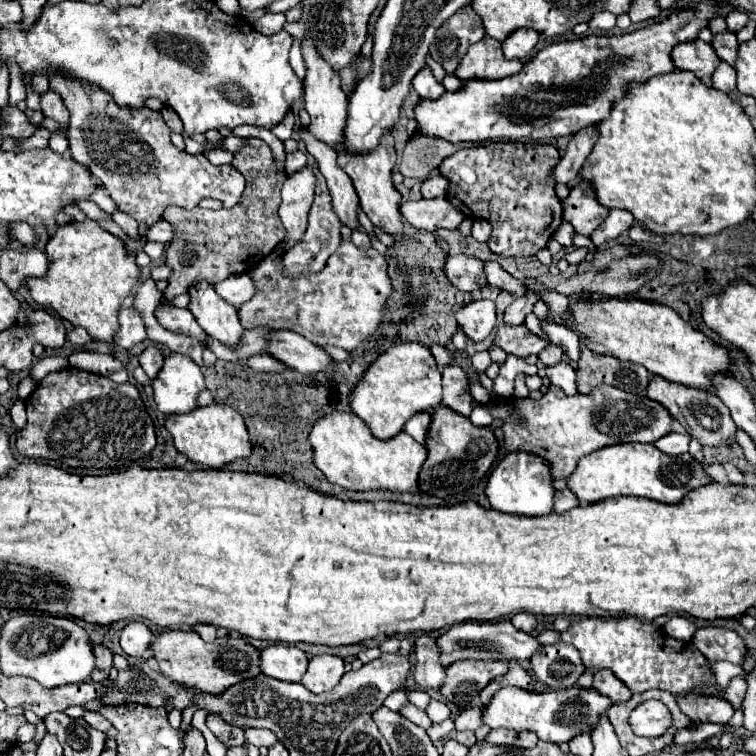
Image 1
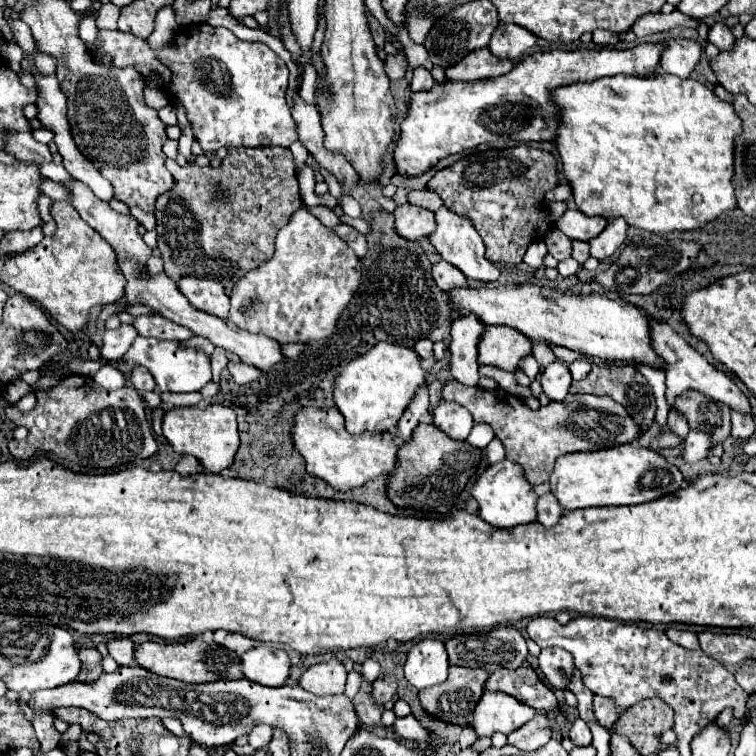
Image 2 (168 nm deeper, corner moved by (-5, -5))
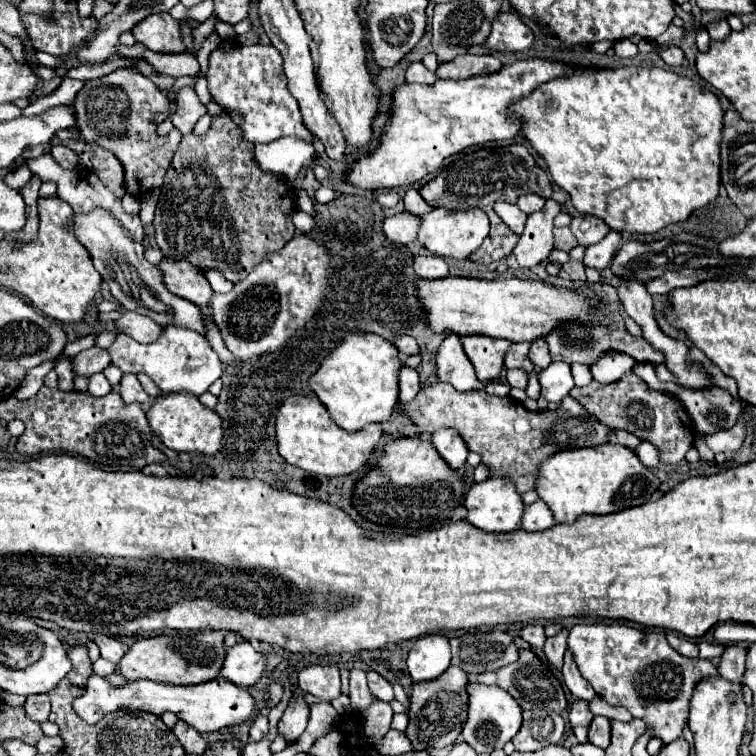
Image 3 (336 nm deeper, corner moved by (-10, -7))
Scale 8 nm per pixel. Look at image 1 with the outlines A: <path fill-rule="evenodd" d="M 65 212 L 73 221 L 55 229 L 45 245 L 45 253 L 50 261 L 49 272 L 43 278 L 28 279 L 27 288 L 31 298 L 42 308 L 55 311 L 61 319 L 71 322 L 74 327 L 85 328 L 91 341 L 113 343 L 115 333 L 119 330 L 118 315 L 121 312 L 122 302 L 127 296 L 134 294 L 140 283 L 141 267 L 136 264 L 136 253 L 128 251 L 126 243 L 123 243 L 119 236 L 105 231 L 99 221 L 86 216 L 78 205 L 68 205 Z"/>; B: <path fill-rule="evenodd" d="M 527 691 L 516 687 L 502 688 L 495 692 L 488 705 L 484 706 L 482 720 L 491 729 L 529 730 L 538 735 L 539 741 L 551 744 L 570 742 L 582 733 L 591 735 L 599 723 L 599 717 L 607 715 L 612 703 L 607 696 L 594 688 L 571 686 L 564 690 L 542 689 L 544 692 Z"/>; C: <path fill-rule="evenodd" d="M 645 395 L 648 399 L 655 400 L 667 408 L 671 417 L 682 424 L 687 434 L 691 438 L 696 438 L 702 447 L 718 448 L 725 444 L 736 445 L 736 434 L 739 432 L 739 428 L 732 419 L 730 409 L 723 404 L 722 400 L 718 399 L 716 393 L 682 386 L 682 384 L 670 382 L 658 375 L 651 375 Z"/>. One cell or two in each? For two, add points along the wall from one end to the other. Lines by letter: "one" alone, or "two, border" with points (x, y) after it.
A: one
B: one
C: one

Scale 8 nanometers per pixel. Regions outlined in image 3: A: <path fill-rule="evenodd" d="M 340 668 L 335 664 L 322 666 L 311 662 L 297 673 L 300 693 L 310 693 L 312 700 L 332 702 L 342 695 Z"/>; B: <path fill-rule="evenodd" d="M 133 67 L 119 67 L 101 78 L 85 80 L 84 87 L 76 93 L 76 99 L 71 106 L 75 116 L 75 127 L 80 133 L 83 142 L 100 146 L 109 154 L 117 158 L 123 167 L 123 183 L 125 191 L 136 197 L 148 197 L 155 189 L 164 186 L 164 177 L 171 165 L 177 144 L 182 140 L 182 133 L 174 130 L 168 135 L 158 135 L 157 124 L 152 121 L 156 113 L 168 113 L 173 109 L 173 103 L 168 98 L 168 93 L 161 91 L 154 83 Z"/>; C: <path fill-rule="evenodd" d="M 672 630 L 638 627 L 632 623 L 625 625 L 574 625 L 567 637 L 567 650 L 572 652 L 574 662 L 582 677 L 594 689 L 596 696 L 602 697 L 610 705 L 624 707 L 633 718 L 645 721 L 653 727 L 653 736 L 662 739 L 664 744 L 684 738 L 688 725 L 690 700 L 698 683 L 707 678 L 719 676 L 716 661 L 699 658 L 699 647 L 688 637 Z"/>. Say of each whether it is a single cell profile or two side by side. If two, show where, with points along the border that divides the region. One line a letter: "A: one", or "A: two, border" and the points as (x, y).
A: one
B: one
C: two, border (665, 631), (664, 636), (672, 647), (685, 656), (698, 658)

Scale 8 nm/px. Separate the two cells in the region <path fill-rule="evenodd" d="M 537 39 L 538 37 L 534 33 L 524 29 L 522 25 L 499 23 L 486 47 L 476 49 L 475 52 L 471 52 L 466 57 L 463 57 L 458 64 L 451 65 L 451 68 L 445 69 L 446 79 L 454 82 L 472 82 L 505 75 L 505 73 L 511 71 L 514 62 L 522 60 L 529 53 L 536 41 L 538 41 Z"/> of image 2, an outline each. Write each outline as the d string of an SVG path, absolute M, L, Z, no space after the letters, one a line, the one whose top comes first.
M499 23L487 46L492 55L511 62L522 60L536 44L538 37L522 25Z
M487 46L476 49L463 57L458 64L451 65L451 68L445 69L445 76L448 81L480 81L480 79L489 79L500 77L511 71L514 62L509 59L501 59L492 55Z

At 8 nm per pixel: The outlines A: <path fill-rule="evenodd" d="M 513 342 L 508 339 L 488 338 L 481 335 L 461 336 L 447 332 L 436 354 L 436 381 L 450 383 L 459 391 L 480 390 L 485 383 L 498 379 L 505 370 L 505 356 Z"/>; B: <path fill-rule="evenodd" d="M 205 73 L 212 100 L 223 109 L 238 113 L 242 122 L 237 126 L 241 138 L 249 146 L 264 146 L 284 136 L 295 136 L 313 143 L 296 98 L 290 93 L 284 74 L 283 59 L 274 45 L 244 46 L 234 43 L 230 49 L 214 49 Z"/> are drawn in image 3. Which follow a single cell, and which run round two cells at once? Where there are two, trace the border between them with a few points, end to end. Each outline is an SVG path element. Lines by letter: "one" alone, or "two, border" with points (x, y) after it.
A: two, border (461, 336), (461, 345), (474, 367), (475, 375), (485, 382)
B: one

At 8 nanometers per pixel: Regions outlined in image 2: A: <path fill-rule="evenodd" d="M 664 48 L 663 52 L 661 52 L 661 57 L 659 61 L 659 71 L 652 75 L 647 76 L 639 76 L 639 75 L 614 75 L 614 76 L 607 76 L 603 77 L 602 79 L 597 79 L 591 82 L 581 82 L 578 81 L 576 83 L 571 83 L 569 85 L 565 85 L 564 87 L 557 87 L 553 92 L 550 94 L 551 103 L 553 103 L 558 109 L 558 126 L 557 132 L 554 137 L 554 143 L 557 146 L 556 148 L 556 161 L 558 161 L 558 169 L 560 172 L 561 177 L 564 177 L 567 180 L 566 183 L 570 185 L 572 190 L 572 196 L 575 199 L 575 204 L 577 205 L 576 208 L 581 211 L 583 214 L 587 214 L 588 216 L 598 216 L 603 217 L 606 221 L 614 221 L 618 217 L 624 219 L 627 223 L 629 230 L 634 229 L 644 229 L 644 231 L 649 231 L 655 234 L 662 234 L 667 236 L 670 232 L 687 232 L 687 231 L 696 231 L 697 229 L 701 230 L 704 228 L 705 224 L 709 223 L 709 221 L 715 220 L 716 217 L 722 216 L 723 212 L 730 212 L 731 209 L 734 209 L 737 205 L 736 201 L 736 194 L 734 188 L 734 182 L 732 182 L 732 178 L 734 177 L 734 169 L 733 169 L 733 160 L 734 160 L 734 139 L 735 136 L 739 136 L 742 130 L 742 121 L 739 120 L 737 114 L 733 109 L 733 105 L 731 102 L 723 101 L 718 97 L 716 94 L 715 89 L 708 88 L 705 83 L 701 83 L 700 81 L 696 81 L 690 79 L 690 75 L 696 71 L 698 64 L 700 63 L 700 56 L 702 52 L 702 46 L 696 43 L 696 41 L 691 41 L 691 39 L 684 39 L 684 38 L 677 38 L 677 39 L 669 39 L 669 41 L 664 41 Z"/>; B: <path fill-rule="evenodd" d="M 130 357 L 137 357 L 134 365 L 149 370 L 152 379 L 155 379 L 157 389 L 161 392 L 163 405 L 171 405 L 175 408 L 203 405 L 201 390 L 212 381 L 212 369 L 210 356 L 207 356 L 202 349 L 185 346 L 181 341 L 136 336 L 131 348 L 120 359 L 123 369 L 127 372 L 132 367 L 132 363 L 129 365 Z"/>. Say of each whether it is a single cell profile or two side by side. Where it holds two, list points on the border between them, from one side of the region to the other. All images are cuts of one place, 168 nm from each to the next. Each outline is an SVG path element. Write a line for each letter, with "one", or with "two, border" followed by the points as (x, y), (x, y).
A: two, border (659, 71), (674, 74), (688, 78)
B: two, border (161, 392), (181, 393), (200, 392)

